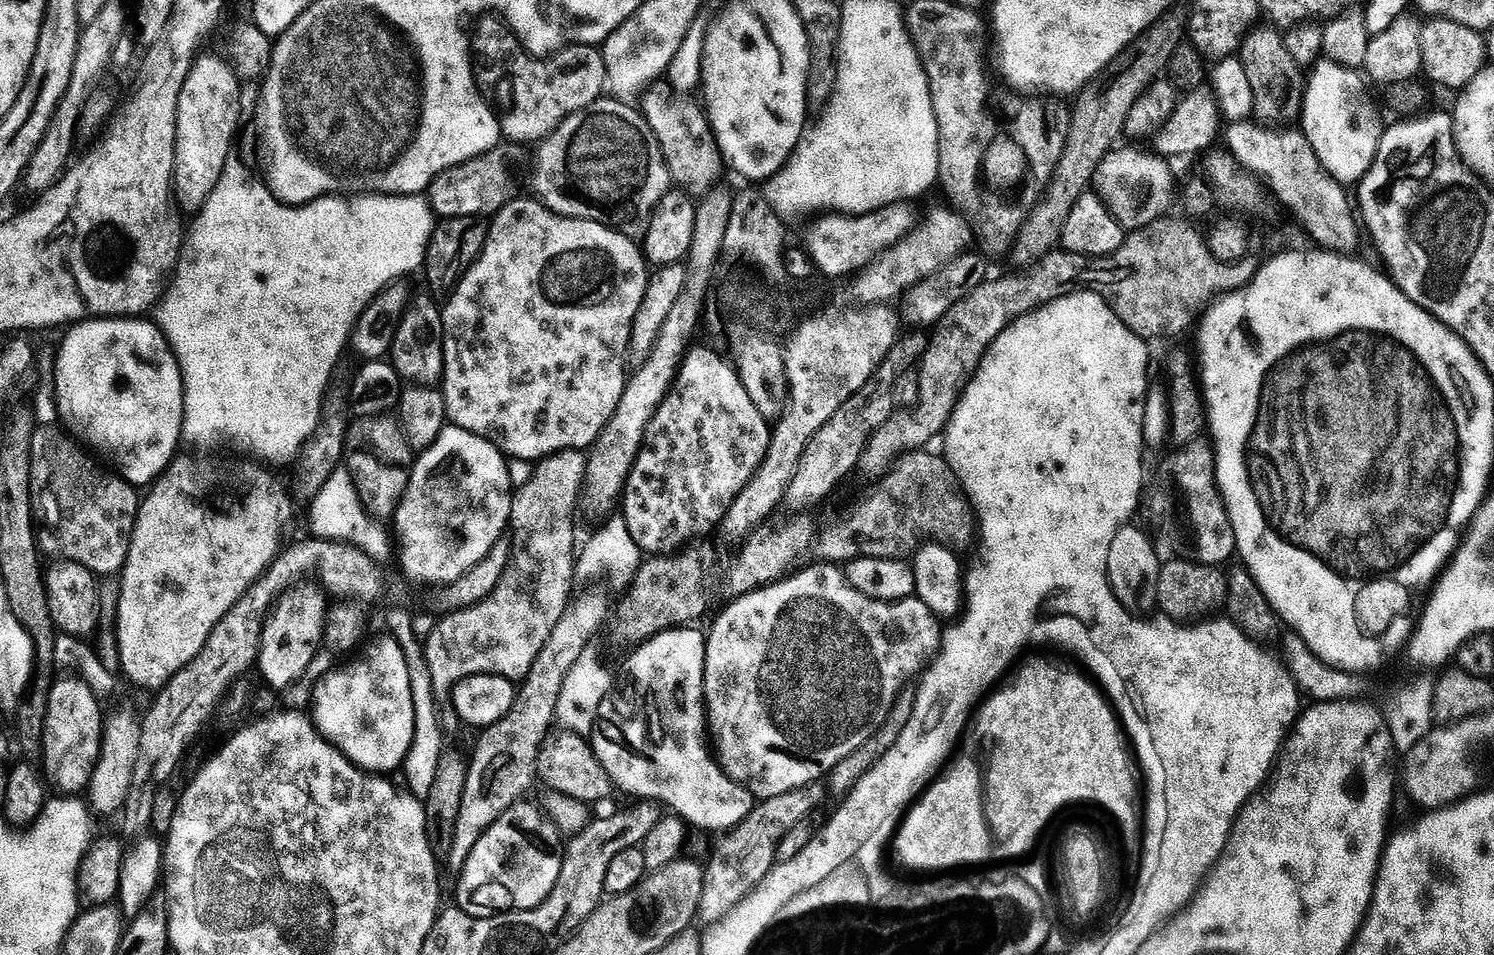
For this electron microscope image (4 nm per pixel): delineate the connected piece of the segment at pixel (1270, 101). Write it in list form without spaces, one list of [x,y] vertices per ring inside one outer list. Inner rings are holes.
[[[1253,27],[1240,44],[1238,57],[1245,67],[1247,81],[1253,90],[1255,115],[1266,122],[1292,122],[1301,115],[1304,104],[1305,77],[1302,68],[1296,64],[1286,48],[1284,36],[1276,33],[1275,27]],[[1301,74],[1301,77],[1300,77]],[[1260,115],[1260,116],[1258,116]]]

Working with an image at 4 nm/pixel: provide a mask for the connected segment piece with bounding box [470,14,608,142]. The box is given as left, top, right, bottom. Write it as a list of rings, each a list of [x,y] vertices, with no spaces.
[[[485,14],[479,17],[476,36],[471,37],[470,48],[475,59],[484,68],[496,68],[492,76],[498,83],[504,84],[504,108],[508,113],[499,117],[500,130],[505,137],[524,142],[539,142],[551,134],[567,116],[590,106],[595,100],[605,95],[608,84],[608,71],[603,51],[594,44],[577,44],[575,42],[553,52],[547,58],[537,58],[522,47],[519,39],[510,31],[509,25],[499,15]]]

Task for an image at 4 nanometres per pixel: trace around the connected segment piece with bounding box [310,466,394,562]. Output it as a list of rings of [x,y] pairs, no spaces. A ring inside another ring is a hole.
[[[339,467],[331,473],[329,480],[315,493],[314,498],[310,510],[310,532],[313,537],[348,544],[376,562],[386,562],[391,556],[393,559],[394,548],[390,546],[386,530],[381,525],[383,523],[374,519],[367,510],[347,467]]]

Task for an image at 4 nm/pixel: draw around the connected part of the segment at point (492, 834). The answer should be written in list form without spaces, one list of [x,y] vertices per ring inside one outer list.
[[[491,828],[474,846],[456,888],[455,907],[471,916],[501,912],[529,912],[547,901],[560,877],[561,857],[539,848],[521,832],[500,832]]]

